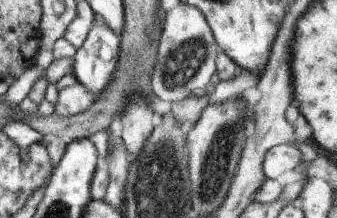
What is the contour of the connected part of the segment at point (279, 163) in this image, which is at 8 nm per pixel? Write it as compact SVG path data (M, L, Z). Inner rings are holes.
M291 141L279 144L265 153L262 161L262 172L265 179L275 180L284 170L299 169L301 163L303 161L299 147Z

